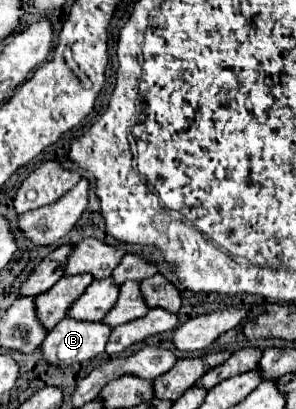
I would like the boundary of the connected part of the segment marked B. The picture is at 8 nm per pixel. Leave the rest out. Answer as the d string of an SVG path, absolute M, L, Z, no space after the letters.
M63 318L41 344L43 358L51 364L85 362L105 352L111 328L105 322Z

